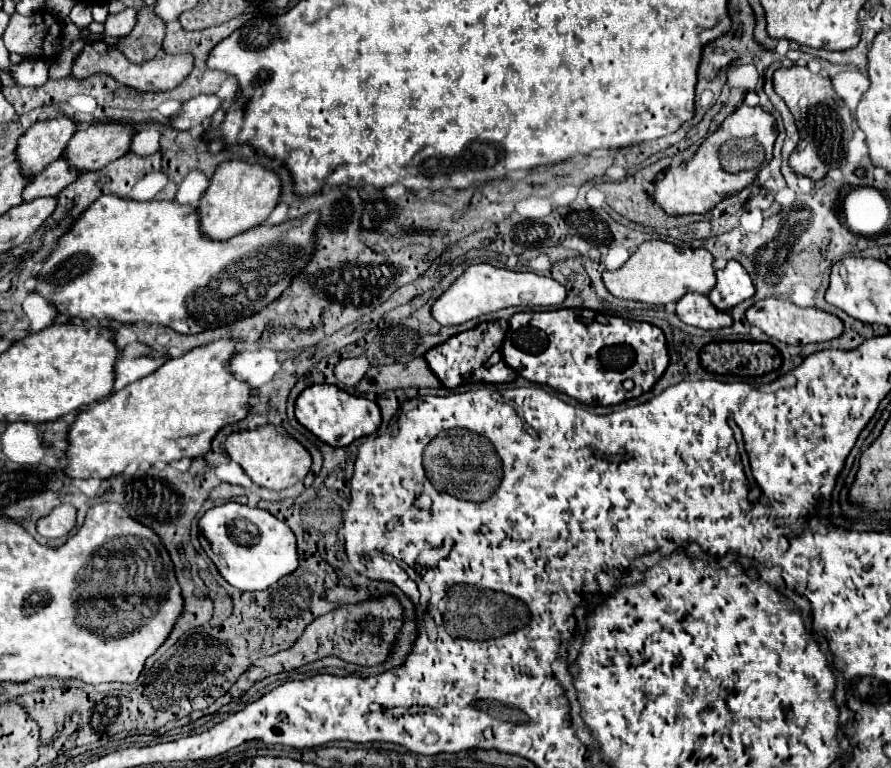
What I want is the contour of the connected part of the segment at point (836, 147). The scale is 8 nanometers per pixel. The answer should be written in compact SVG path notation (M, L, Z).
M791 66L779 68L773 72L773 88L785 100L791 110L797 130L799 144L789 156L789 164L797 174L803 174L811 180L821 180L831 168L841 166L845 160L847 142L851 140L851 110L841 102L841 98L833 92L831 80L827 76L813 74L807 66Z

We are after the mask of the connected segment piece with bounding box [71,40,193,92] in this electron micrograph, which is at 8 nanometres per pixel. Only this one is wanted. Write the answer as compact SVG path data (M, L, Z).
M97 40L97 42L87 42L85 48L81 50L81 54L75 58L75 62L71 66L71 78L83 80L83 78L89 78L93 74L107 74L107 76L115 78L117 82L121 82L121 84L137 90L137 92L165 92L165 90L179 86L179 82L183 82L183 78L191 72L191 64L193 64L193 60L191 60L189 54L171 56L171 54L165 54L165 52L161 52L159 56L155 56L149 62L131 64L117 50L117 46L111 46L103 40Z

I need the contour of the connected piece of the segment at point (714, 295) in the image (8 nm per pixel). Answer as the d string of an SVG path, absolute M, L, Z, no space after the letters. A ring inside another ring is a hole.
M735 260L727 262L725 268L715 272L715 276L717 276L717 284L707 294L707 298L713 302L713 306L717 306L723 312L729 312L733 306L755 294L749 274Z

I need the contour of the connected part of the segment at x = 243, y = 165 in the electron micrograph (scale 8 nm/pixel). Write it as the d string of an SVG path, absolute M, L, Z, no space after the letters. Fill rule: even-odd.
M229 160L219 164L197 206L201 234L211 240L229 240L239 232L263 224L269 212L277 206L279 192L281 182L277 174L259 164L249 164L243 160Z

